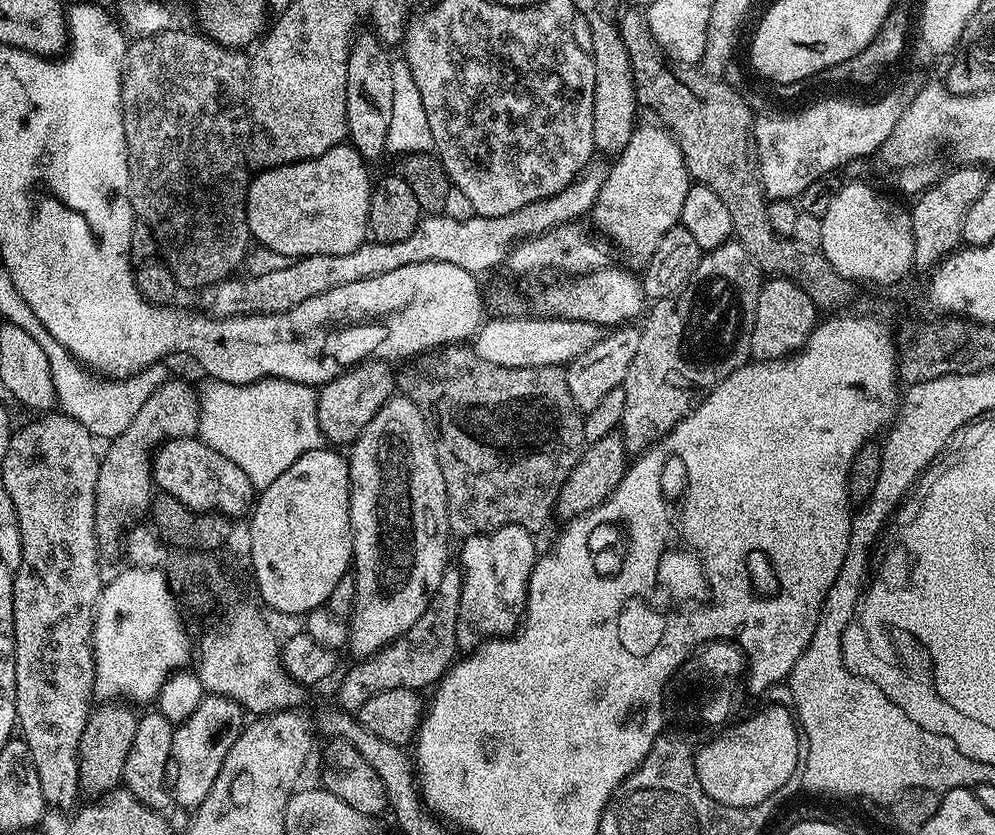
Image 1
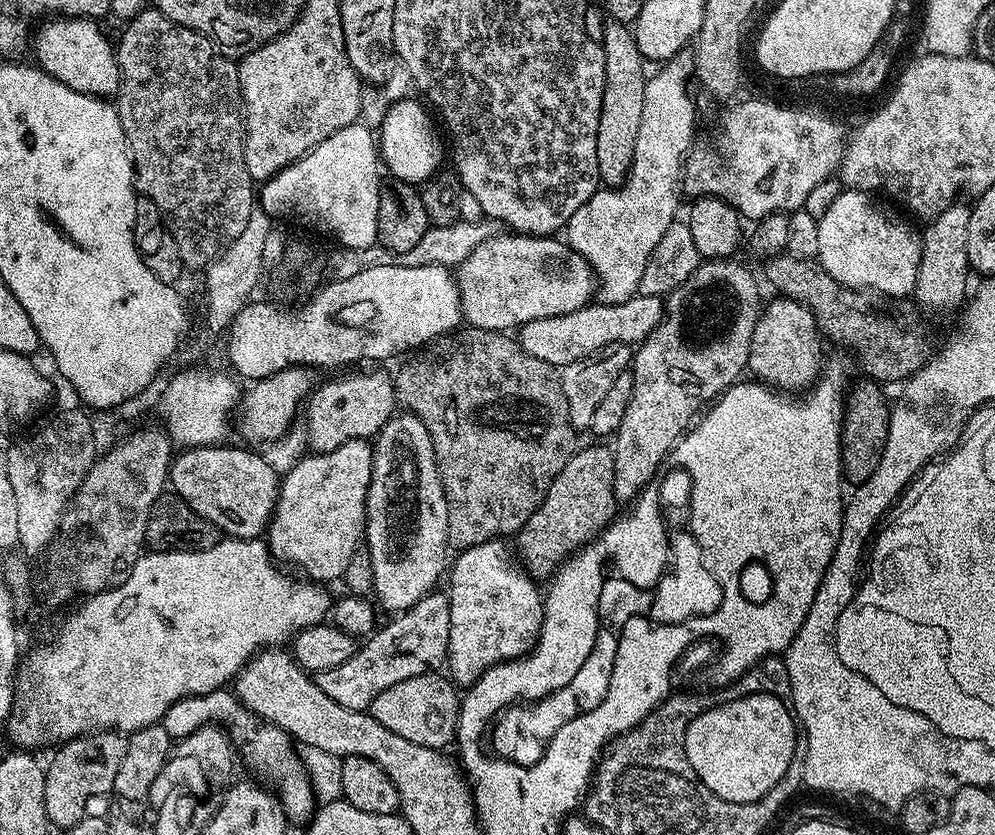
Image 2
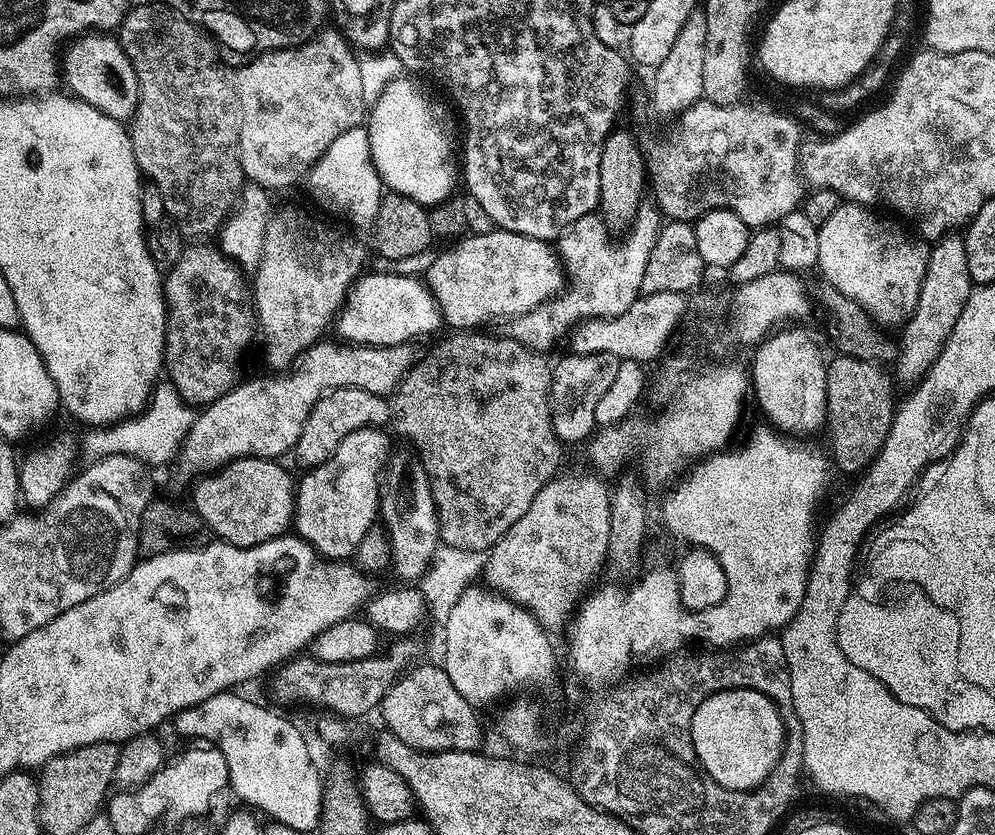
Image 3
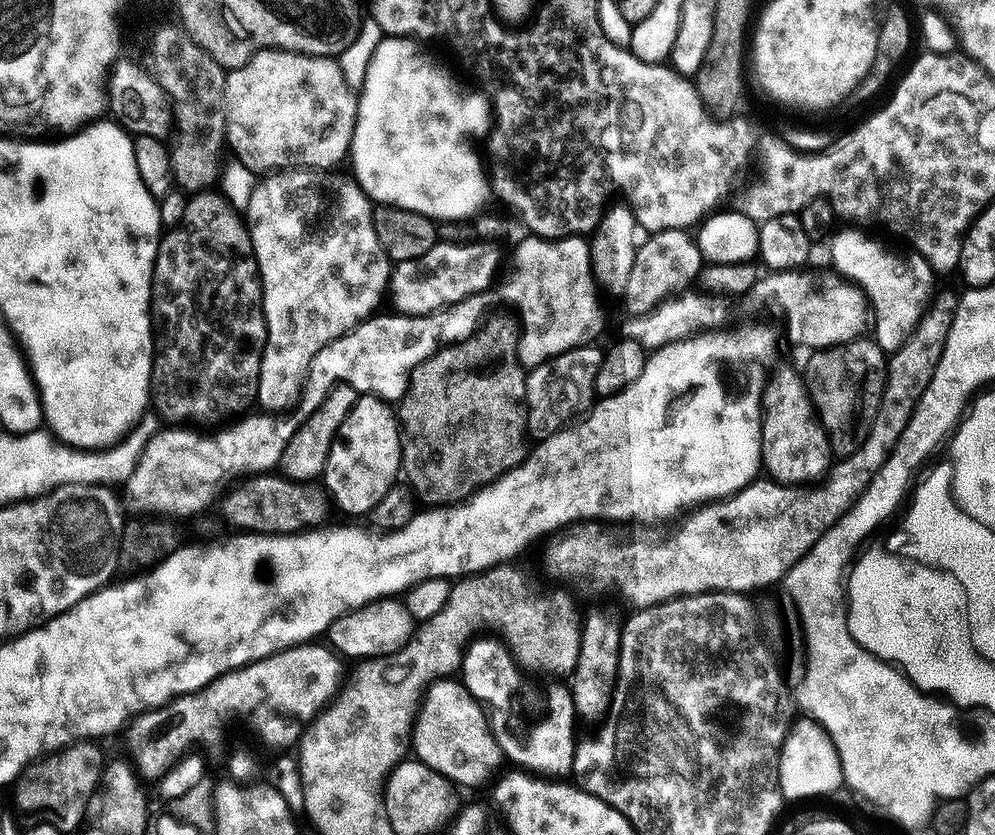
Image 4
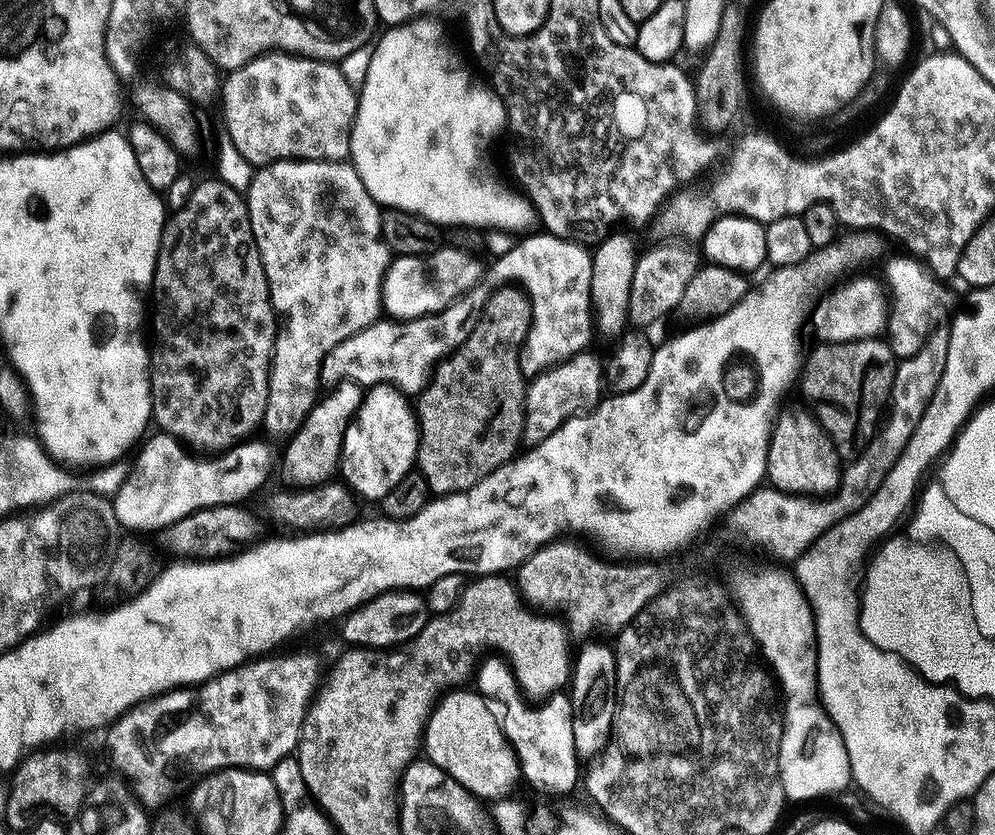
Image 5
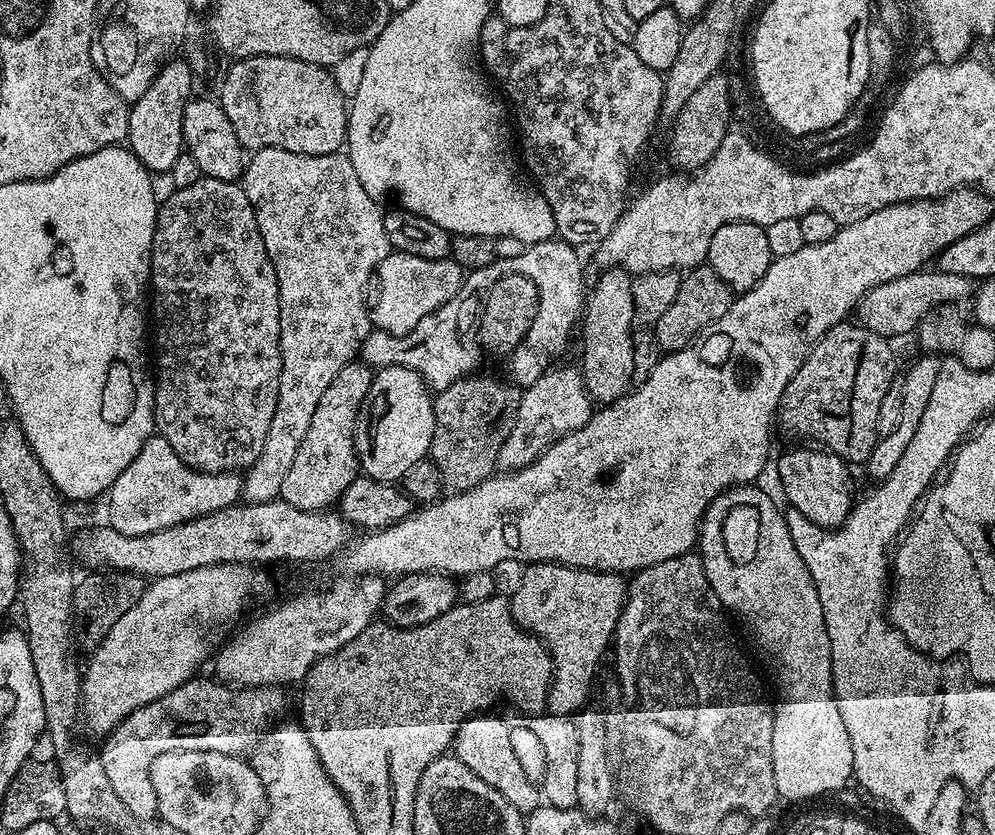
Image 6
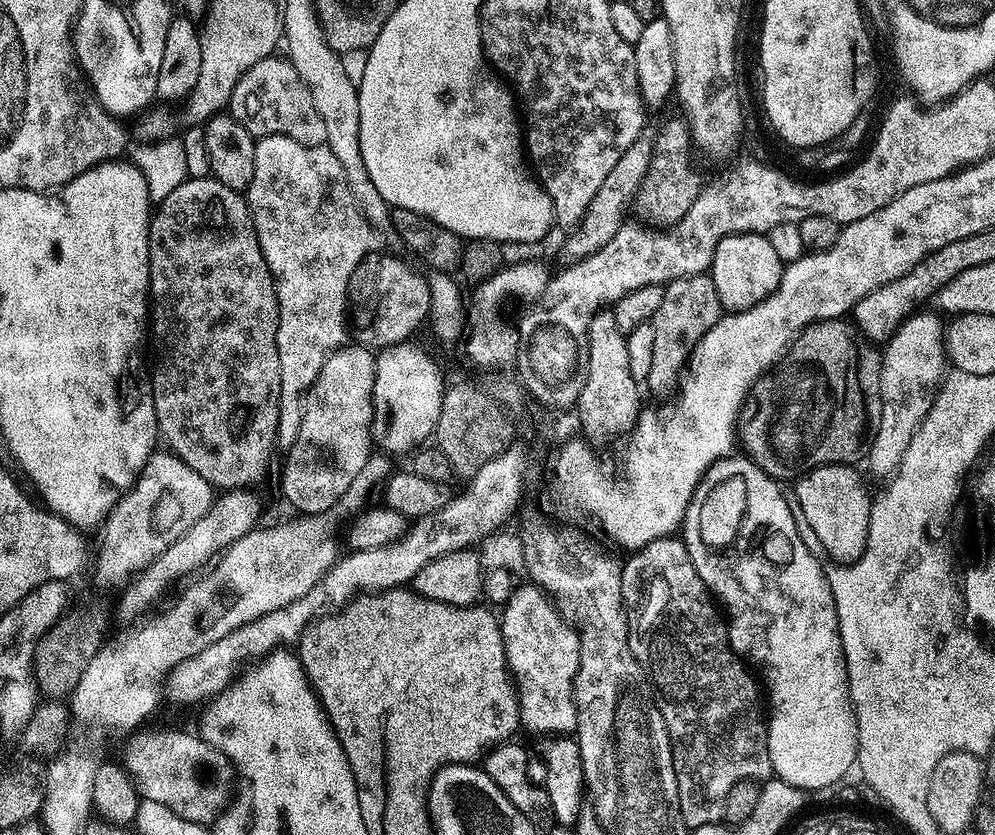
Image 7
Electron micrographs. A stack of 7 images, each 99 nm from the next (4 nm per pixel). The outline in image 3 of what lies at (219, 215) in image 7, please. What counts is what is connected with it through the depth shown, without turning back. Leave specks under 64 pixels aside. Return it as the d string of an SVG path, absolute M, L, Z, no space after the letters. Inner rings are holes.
M192 242L185 247L181 256L172 263L167 269L166 275L163 277L164 285L164 307L168 313L168 321L164 327L164 362L162 365L163 371L166 373L167 383L171 384L172 388L179 394L185 404L189 406L207 406L213 404L219 396L226 394L230 390L234 390L242 382L240 371L244 368L244 355L248 352L248 347L252 344L252 339L257 339L258 336L258 321L256 318L256 310L254 307L253 297L250 295L250 288L244 285L245 273L241 267L232 260L231 257L221 251L214 243L204 244L208 242Z

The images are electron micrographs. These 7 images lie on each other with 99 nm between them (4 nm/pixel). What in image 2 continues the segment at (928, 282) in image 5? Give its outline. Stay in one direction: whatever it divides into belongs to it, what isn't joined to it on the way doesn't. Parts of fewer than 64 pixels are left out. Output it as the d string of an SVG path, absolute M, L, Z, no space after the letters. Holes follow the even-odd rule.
M841 190L838 199L830 206L830 210L826 210L826 214L822 214L818 226L818 259L824 269L830 274L830 278L834 278L838 282L842 282L851 288L866 288L870 292L881 292L883 296L893 298L908 298L915 293L916 283L918 282L918 262L922 262L922 242L920 241L921 233L915 232L910 225L904 220L891 220L884 212L876 209L876 204L871 195L867 192L857 192L855 190Z

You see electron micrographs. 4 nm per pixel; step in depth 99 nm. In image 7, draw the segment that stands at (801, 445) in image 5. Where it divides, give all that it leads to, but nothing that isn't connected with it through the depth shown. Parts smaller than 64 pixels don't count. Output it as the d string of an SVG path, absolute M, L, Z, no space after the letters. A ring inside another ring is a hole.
M837 462L811 468L794 484L810 530L818 534L818 542L822 542L825 553L829 557L832 555L833 561L841 563L851 563L864 552L873 501L873 497L868 496L863 478L848 464L851 463Z

